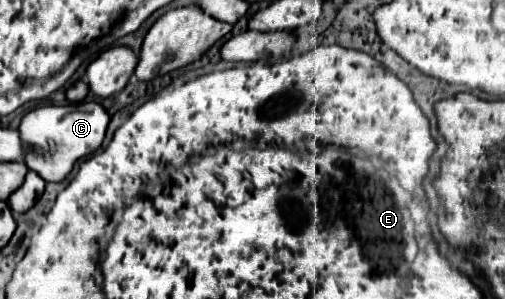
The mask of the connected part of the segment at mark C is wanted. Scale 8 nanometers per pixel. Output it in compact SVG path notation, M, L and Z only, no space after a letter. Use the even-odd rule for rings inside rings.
M79 102L69 106L41 106L31 110L21 120L21 136L45 150L45 158L25 158L27 166L41 174L45 182L61 182L75 166L77 160L99 150L109 124L109 114L97 102Z

